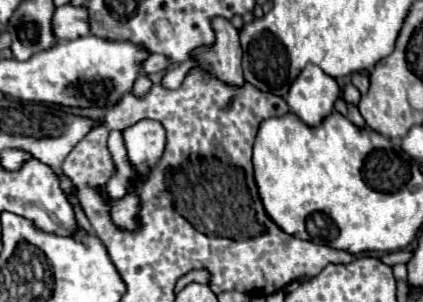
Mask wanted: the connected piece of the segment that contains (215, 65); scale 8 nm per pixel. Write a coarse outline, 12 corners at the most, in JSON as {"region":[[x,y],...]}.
{"region":[[214,18],[214,46],[194,50],[200,68],[228,86],[244,86],[238,30]]}

